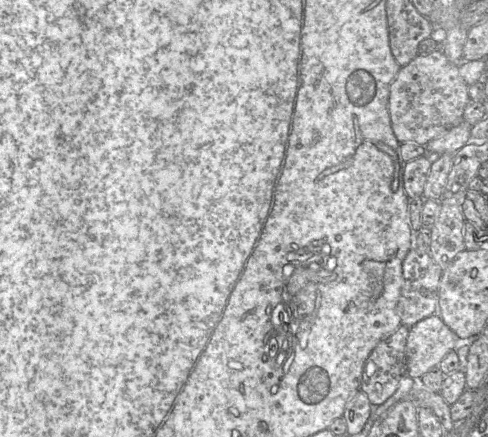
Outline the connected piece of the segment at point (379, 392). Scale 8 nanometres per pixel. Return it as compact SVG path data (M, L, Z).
M400 325L377 344L364 364L360 390L373 406L380 406L390 398L407 376L409 330L410 327Z

